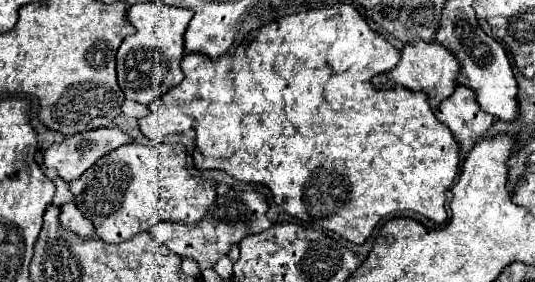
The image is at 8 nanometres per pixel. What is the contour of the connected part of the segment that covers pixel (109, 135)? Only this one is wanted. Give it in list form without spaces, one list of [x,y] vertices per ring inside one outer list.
[[[101,127],[89,133],[73,135],[59,145],[51,145],[43,155],[43,165],[69,183],[79,179],[99,157],[125,143],[131,143],[127,133],[117,127]]]

